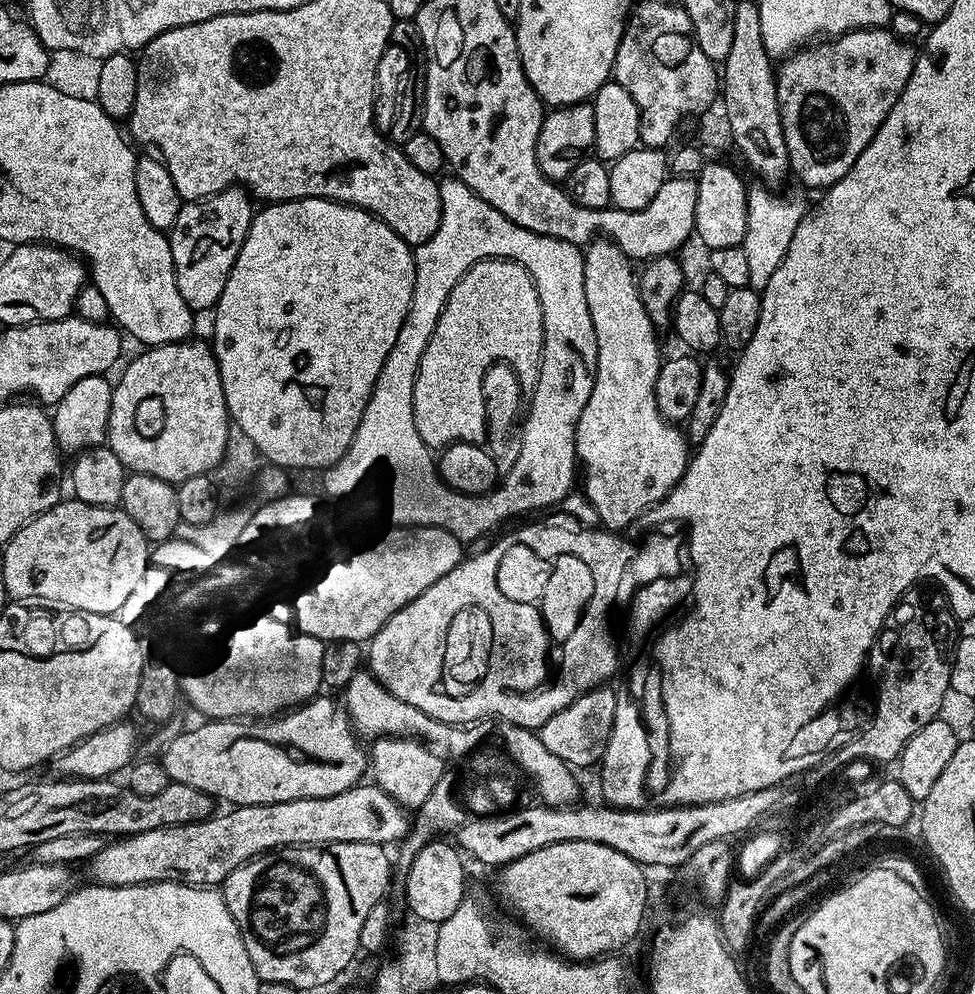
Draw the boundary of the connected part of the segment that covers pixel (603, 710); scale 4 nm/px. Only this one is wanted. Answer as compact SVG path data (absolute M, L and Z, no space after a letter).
M608 686L594 688L590 692L584 692L577 696L566 710L558 710L554 718L541 724L538 735L542 746L550 750L550 754L555 754L557 758L562 758L562 762L573 769L588 768L599 765L604 759L604 751L608 745L608 739L614 726L614 714L616 713L616 692Z

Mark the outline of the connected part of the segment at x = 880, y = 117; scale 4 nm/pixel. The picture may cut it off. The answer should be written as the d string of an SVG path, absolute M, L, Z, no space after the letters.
M887 27L855 28L853 32L844 32L841 36L828 38L823 42L809 43L807 46L793 52L791 56L785 56L779 61L778 71L776 72L776 93L778 94L778 106L780 107L780 117L782 118L782 130L784 131L786 146L788 147L788 162L794 176L797 176L806 187L820 188L819 190L831 188L833 184L837 184L848 173L850 166L854 166L858 154L862 154L862 150L866 150L866 146L870 146L878 126L882 126L886 114L890 114L894 102L898 102L898 98L914 70L918 52L915 47L913 49L912 47L913 45L909 41L901 40Z

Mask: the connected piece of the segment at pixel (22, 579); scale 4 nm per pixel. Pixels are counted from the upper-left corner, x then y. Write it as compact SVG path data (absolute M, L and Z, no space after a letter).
M68 498L68 501L66 500L57 502L49 512L44 512L40 516L34 517L25 528L18 530L18 534L14 534L12 540L3 545L4 588L12 595L9 597L16 602L43 602L48 606L63 606L65 609L77 612L93 612L94 614L102 614L103 616L113 615L118 610L118 606L122 606L122 601L129 594L137 592L141 585L143 585L144 575L150 563L150 541L144 537L142 530L138 530L138 526L125 514L123 508L119 506L99 508L98 506L90 506L86 502L75 498Z

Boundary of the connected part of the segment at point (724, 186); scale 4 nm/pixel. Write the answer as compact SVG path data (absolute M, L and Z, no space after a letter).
M707 161L696 175L697 201L695 202L695 230L697 241L700 240L708 249L725 249L728 246L742 246L746 234L748 212L748 189L741 176L728 164Z

